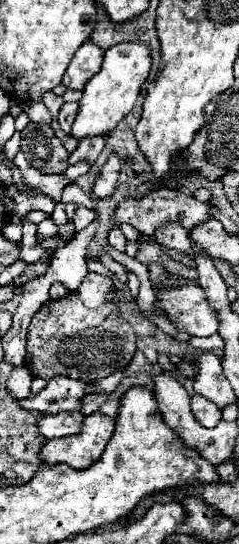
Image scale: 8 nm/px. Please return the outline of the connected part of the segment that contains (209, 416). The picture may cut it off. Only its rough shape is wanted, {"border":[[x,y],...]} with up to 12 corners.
{"border":[[199,394],[191,398],[197,422],[205,428],[217,426],[221,412]]}

